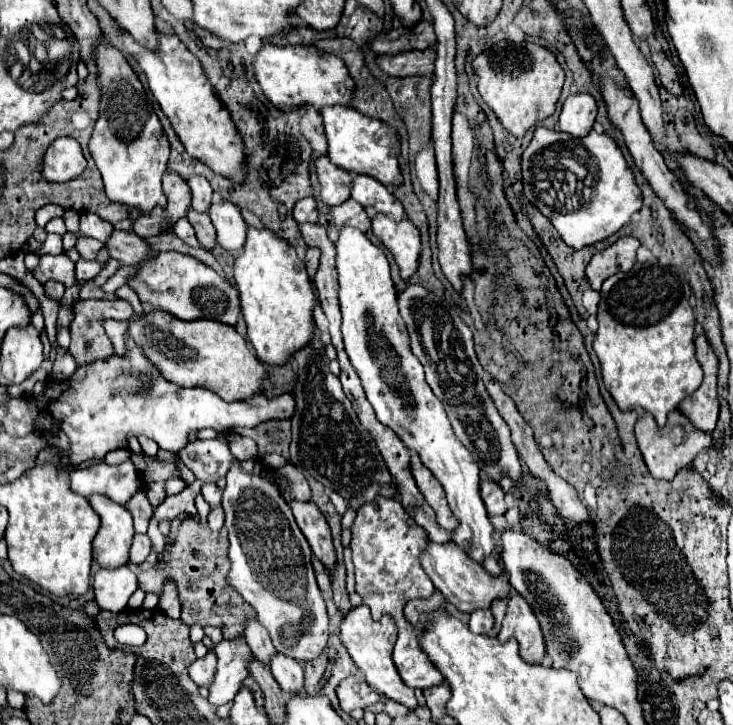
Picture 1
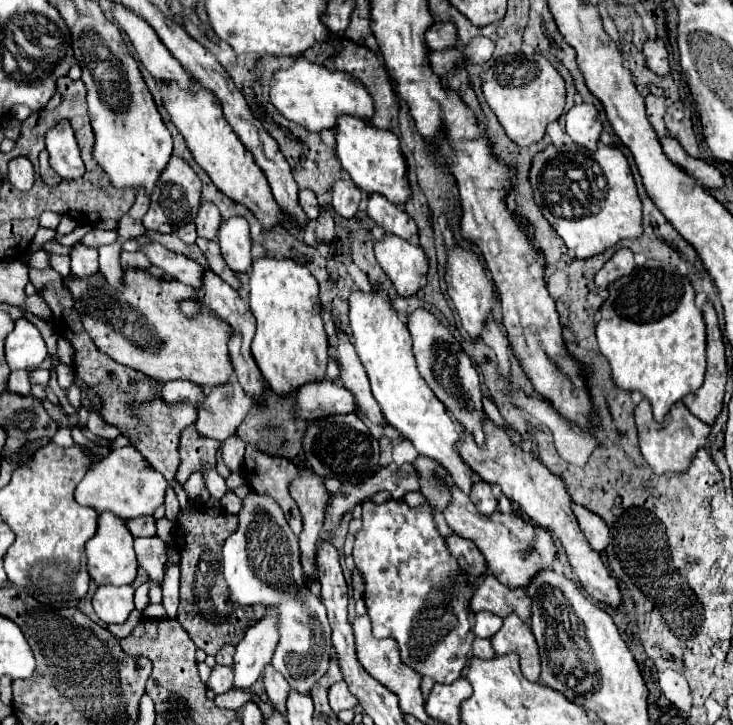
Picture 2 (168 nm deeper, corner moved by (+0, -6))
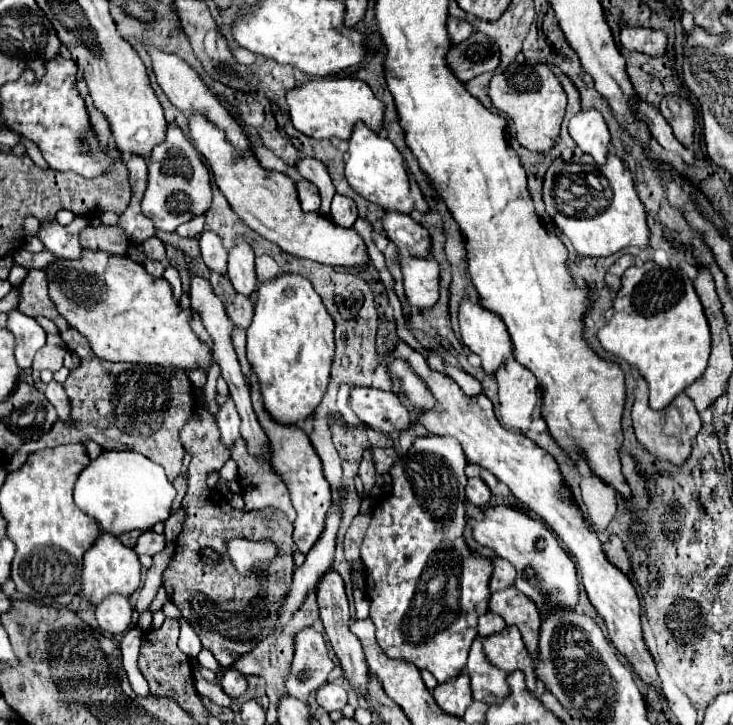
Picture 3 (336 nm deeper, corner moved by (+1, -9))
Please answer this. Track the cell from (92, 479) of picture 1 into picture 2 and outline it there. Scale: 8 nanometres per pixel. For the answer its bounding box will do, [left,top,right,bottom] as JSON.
[74,448,168,518]

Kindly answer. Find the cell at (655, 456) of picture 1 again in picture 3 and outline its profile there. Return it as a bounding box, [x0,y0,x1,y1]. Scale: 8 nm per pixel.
[633,377,701,465]

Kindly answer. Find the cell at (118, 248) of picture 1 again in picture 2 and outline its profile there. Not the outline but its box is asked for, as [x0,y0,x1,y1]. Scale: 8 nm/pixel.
[140,242,204,288]

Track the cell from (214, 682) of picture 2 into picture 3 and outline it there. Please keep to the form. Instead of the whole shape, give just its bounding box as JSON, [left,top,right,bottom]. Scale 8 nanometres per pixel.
[221,669,247,699]

